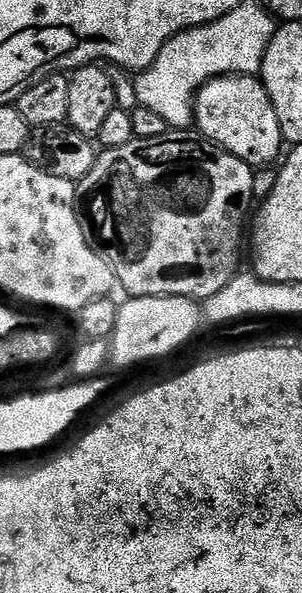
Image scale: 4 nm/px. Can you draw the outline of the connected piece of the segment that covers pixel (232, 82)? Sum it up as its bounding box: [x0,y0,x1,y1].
[193,75,285,169]

